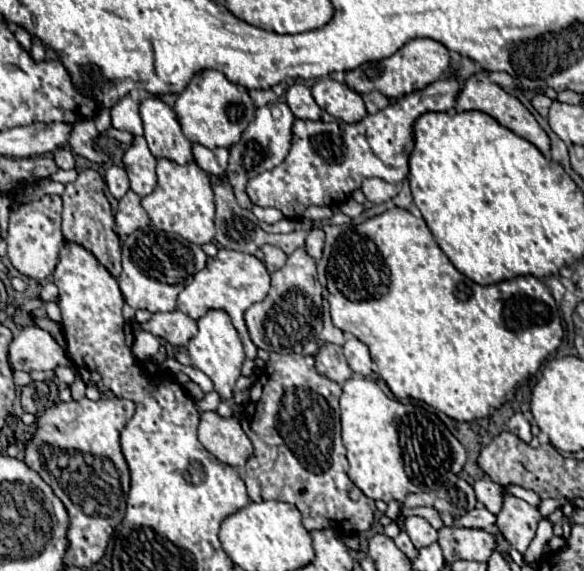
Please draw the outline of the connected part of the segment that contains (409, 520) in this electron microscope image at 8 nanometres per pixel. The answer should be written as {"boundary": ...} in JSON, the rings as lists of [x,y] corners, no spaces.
{"boundary":[[[406,517],[406,533],[410,535],[412,543],[420,549],[420,547],[426,547],[430,543],[434,543],[438,539],[438,531],[422,517]]]}

